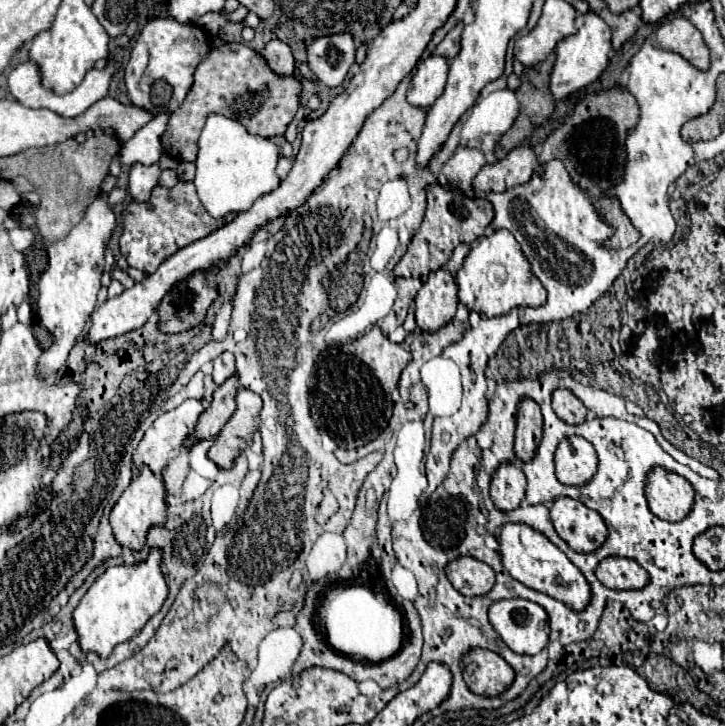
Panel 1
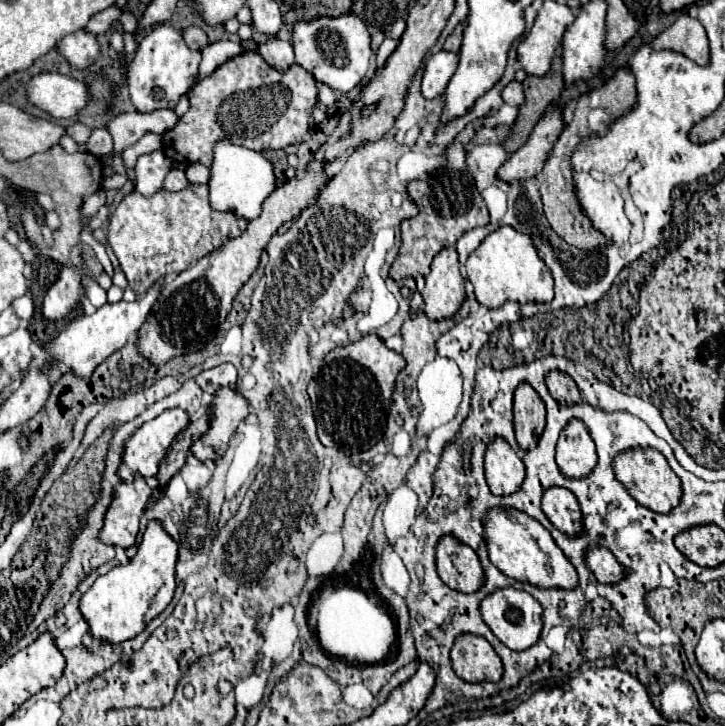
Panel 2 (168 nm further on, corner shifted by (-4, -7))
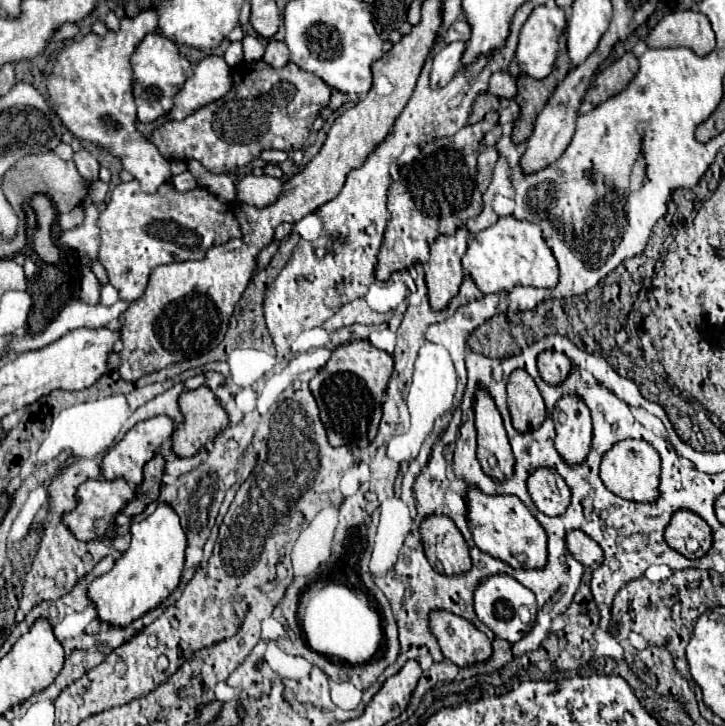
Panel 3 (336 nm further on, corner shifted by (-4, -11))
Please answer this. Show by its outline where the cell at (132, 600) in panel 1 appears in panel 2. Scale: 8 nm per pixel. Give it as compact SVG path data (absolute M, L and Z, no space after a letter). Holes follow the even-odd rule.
M151 520L141 536L137 554L125 566L115 566L107 574L99 576L95 584L81 598L81 614L89 622L93 638L113 644L125 642L137 636L157 614L161 614L175 592L175 564L177 542L165 532L159 520Z

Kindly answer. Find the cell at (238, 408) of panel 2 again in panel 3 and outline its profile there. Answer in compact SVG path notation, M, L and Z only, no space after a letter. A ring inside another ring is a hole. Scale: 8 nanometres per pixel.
M201 386L197 390L187 390L179 396L179 406L185 416L185 428L177 428L173 434L173 452L181 458L191 458L195 456L201 448L207 446L207 442L215 440L227 426L229 426L229 416L225 408L221 406L219 398L209 386Z

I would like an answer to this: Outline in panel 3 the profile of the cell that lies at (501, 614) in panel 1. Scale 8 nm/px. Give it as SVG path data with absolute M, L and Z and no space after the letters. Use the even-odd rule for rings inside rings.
M507 574L489 576L489 578L485 578L485 580L477 586L477 590L475 590L475 614L477 614L477 618L479 618L485 626L489 626L499 638L515 644L515 642L519 642L519 640L535 626L535 618L537 618L535 594L533 594L529 588L525 588L523 584L519 584L517 580L513 580L511 576L507 576ZM523 606L529 608L529 612L531 612L533 622L529 622L529 624L521 622L521 618L519 618L519 614L517 614L519 608L523 608Z

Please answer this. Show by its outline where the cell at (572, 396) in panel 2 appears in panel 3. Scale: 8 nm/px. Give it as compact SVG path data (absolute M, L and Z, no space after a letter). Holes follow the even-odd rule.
M543 352L537 358L537 368L541 378L551 384L551 386L559 386L571 372L571 360L561 354L561 352Z

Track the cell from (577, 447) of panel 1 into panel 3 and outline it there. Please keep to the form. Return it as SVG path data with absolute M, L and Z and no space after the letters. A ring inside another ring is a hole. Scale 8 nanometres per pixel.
M565 396L553 410L553 422L557 430L555 448L559 456L569 466L585 462L593 440L589 408L577 396Z

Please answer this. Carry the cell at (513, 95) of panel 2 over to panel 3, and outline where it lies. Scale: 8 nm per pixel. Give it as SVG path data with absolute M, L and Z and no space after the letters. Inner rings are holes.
M497 72L491 76L489 82L489 92L497 98L515 98L517 96L517 84L515 80L509 76L509 72Z

